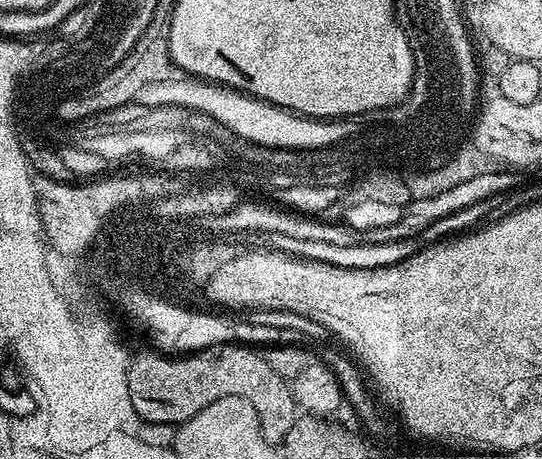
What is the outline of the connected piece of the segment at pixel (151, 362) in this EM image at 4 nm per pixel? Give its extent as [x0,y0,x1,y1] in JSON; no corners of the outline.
[132,343,298,442]

